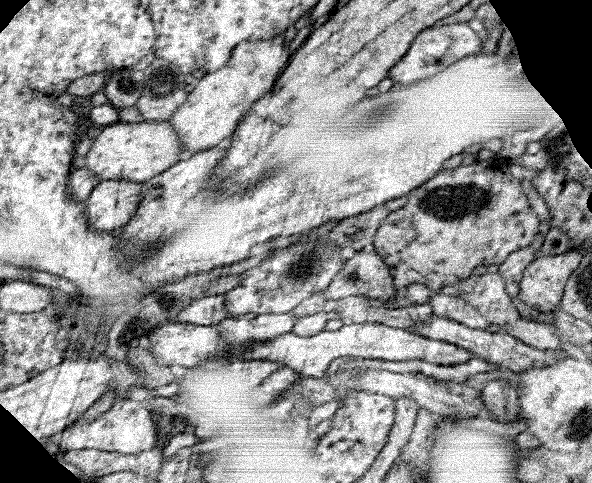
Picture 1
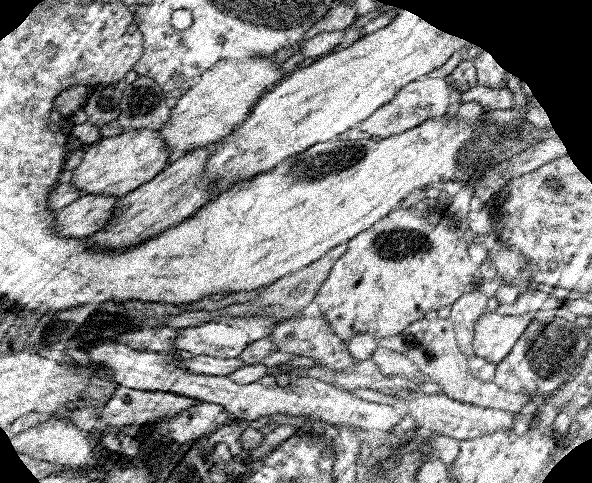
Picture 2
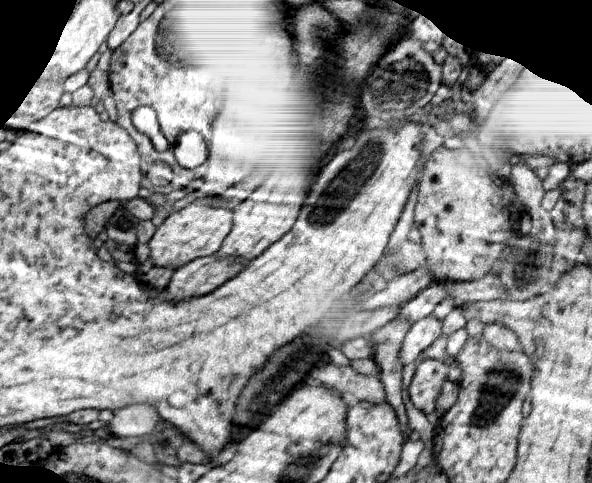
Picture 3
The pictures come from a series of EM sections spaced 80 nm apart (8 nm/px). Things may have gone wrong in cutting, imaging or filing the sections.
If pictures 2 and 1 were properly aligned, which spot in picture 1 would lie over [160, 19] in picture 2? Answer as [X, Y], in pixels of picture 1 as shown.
[175, 7]

